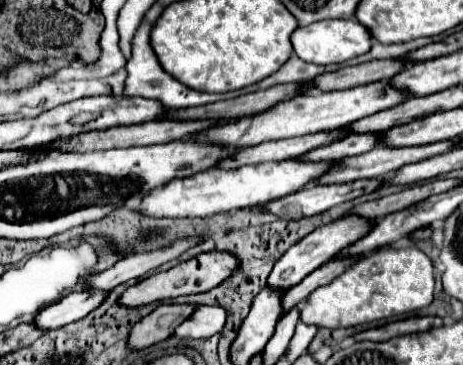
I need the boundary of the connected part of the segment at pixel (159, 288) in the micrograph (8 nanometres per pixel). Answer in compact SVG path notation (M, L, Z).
M228 251L200 253L188 261L178 263L176 267L172 267L168 271L154 273L152 277L130 287L120 297L120 303L128 305L128 307L140 307L140 305L146 305L152 301L162 301L162 299L172 299L172 297L180 297L180 295L192 295L192 293L204 293L204 291L218 287L218 283L222 283L224 279L228 279L236 271L238 265L240 265L240 259L236 259L236 255L232 255Z

